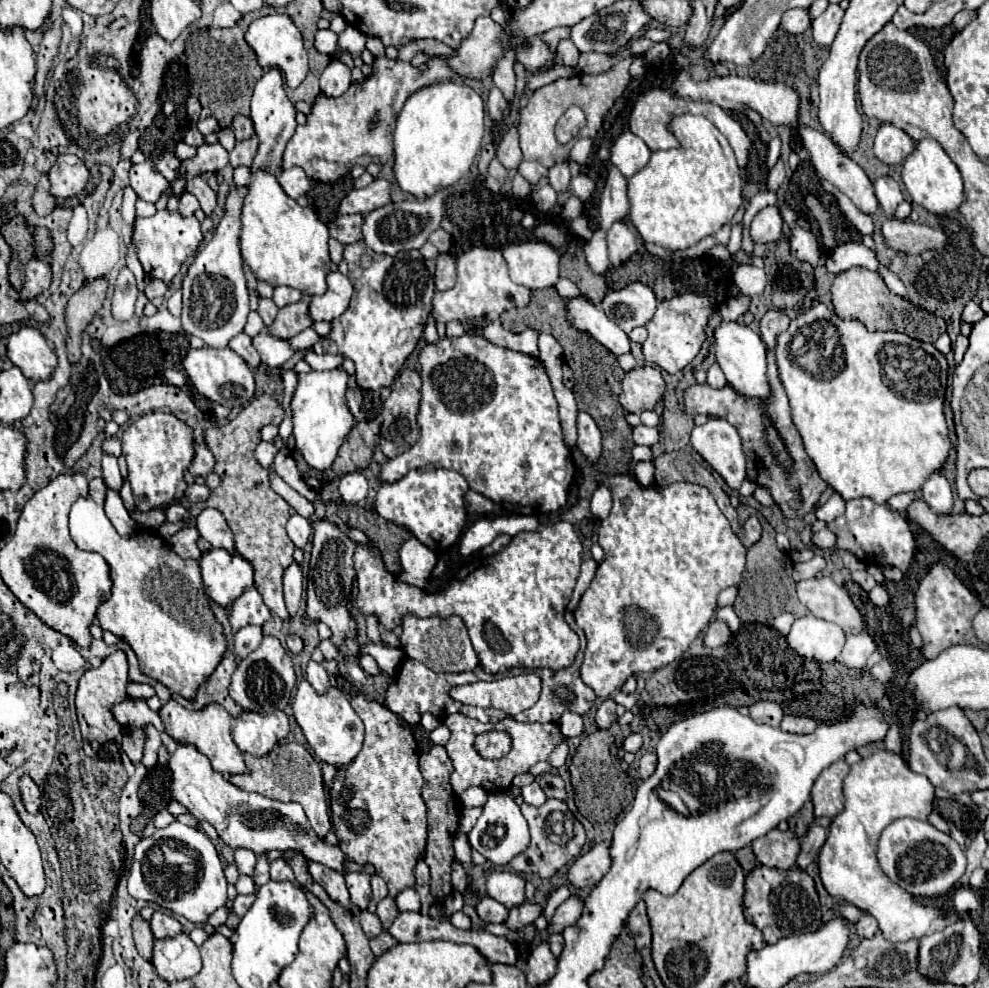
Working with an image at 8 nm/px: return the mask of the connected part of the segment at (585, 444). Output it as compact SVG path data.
M580 412L578 414L578 448L590 462L596 462L600 458L600 452L602 452L600 442L602 442L602 436L598 426L586 412Z

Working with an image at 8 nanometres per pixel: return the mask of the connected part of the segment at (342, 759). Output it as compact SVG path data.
M306 678L300 680L292 702L292 714L298 726L302 728L308 744L312 746L314 754L322 762L342 768L348 762L352 762L360 752L364 742L364 724L360 716L354 712L354 708L350 706L350 700L336 686L330 686L324 694L318 694Z

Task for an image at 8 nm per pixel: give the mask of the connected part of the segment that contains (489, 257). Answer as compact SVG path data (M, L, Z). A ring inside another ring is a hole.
M470 248L458 258L458 282L456 282L456 286L446 290L446 292L434 294L432 316L436 322L444 322L444 324L448 324L450 320L458 320L458 322L462 322L462 326L468 332L482 336L496 346L538 358L538 330L528 328L528 330L524 330L524 334L516 336L516 334L504 330L500 324L500 314L504 310L516 308L516 306L526 306L528 302L530 302L530 288L520 286L520 284L510 280L508 266L498 250ZM474 320L486 320L488 324L474 326L472 324Z

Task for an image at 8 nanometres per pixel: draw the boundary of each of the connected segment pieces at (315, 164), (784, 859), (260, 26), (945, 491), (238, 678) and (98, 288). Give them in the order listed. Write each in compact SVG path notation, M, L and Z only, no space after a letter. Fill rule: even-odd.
M376 58L374 72L364 82L352 84L344 96L328 98L320 94L316 98L312 114L308 114L308 122L298 126L296 134L290 138L284 150L282 166L300 166L312 180L336 182L356 164L384 164L394 154L392 134L396 116L400 114L404 102L416 90L450 78L456 78L456 74L442 60L430 60L426 66L422 66L422 70L416 70L408 62Z
M770 830L766 836L752 842L752 850L756 860L762 866L790 870L794 868L794 860L800 852L800 840L792 830Z
M274 14L274 16L264 16L264 18L254 20L246 32L246 42L254 48L258 62L264 70L280 68L284 80L296 86L304 80L304 74L308 72L308 56L302 44L302 34L288 16Z
M932 474L928 478L928 482L922 488L922 500L938 516L944 516L944 514L950 514L952 512L954 498L952 498L952 490L950 490L950 484L944 478L944 474Z
M264 636L260 646L250 652L236 668L230 684L230 696L236 704L240 704L244 710L250 712L262 712L268 714L276 708L284 710L288 706L288 700L292 696L296 684L296 674L292 666L292 658L282 646L282 642L276 636Z
M104 278L88 280L66 306L66 326L68 326L68 356L72 362L80 358L80 336L90 324L94 314L102 308L108 292L108 282Z

